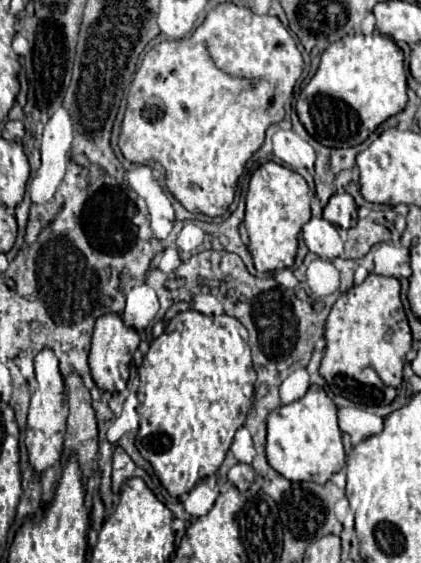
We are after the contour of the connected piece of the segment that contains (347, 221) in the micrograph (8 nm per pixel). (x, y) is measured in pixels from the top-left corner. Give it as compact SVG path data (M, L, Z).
M337 192L329 198L327 206L323 208L323 218L331 224L347 230L357 222L357 206L351 194Z

